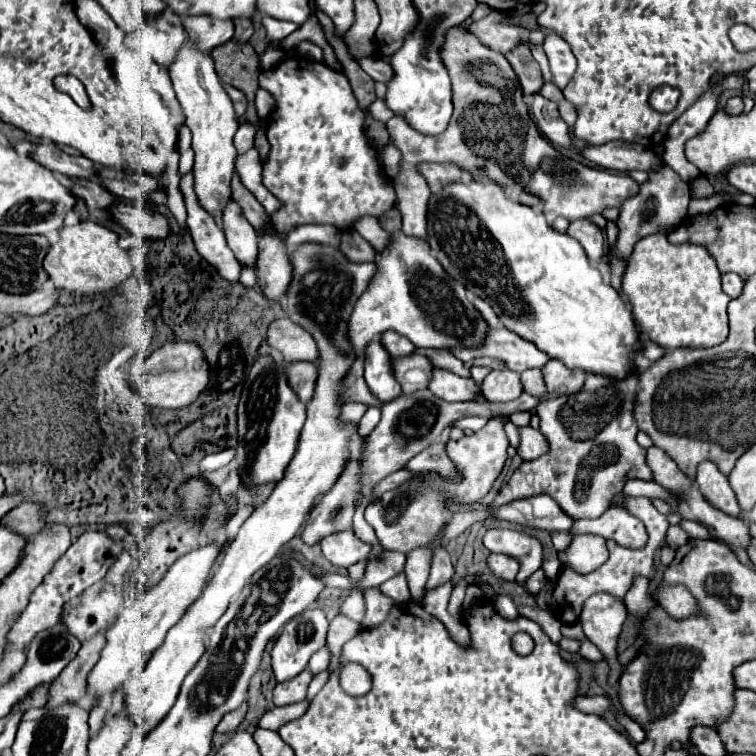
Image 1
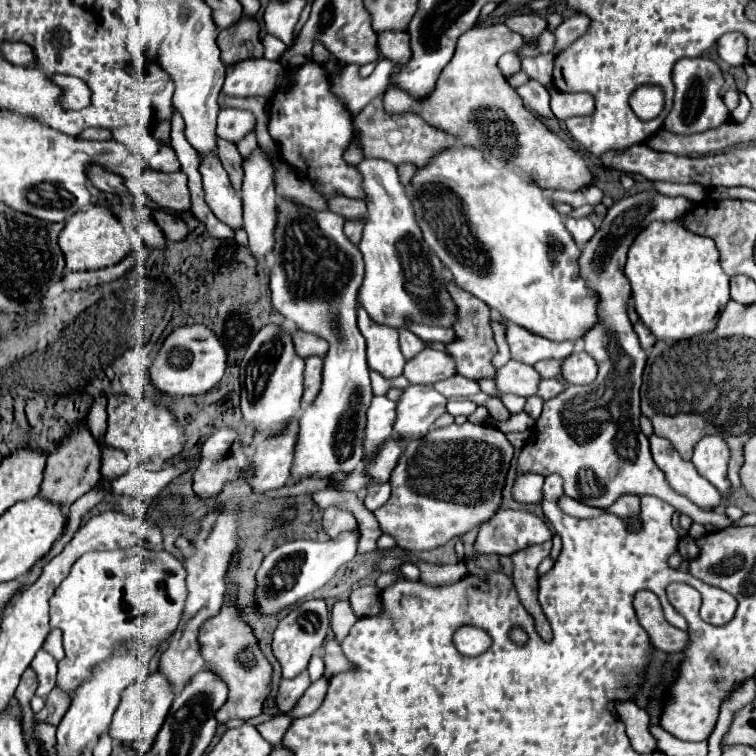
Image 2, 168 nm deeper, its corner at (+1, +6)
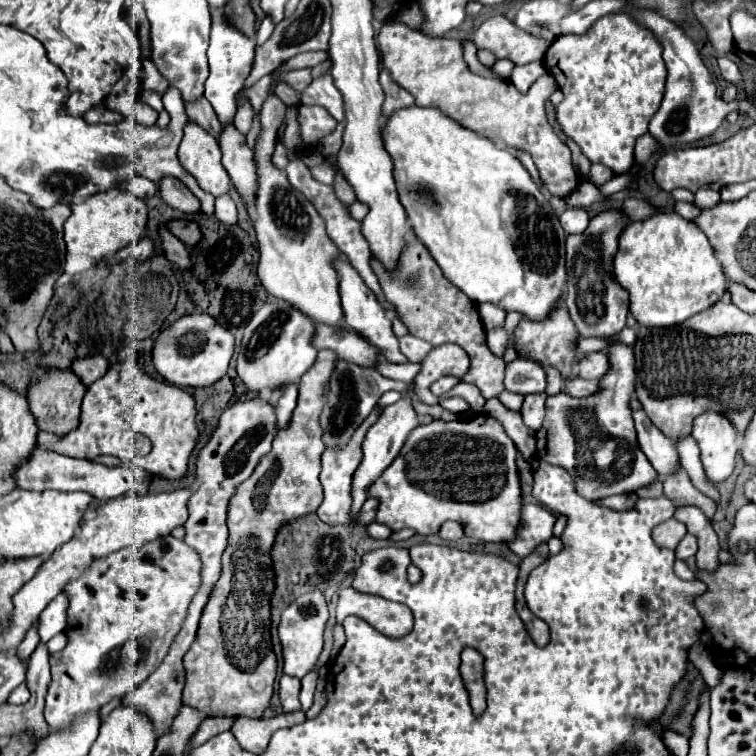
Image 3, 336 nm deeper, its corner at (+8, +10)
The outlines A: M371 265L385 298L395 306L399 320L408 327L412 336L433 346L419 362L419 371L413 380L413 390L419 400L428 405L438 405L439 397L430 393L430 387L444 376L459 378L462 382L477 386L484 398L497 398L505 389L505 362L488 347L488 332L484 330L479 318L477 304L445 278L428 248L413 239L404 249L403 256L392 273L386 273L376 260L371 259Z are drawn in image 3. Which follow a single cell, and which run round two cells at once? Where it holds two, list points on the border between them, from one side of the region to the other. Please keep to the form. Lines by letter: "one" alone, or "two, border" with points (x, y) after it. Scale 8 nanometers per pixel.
A: two, border (433, 347), (444, 342), (451, 342), (463, 349), (467, 355), (468, 369), (461, 379)

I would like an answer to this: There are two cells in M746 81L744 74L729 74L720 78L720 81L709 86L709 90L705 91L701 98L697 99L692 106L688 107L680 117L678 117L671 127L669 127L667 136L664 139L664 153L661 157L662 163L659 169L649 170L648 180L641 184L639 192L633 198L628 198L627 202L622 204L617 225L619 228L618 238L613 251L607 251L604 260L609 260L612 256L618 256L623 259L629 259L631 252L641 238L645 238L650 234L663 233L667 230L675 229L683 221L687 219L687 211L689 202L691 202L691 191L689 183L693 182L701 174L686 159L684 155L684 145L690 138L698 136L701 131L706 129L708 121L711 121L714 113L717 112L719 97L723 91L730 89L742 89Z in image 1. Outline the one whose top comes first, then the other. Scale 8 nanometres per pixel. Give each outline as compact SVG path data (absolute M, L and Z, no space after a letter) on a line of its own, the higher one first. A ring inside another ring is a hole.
M733 73L729 74L729 76L720 78L720 81L716 82L715 84L711 84L709 86L709 90L705 91L705 94L701 95L701 98L697 99L692 106L688 107L688 110L678 117L675 122L671 124L671 127L669 127L667 136L663 143L665 150L663 155L660 157L662 162L667 164L669 169L677 172L678 176L684 179L684 182L691 183L701 175L698 168L696 168L693 163L691 164L690 161L686 159L686 156L684 155L684 145L688 140L690 140L690 138L698 136L698 134L701 134L701 131L706 129L708 121L711 121L712 116L714 116L714 113L717 112L717 105L719 104L719 97L721 93L730 89L742 89L745 81L746 79L744 74L741 73Z
M661 163L659 169L649 170L648 180L641 184L639 192L633 198L628 198L622 204L617 225L619 228L618 238L613 251L607 251L604 260L612 256L629 259L631 252L641 238L650 234L663 233L675 229L687 219L689 202L691 202L691 191L689 183L684 182L678 173Z

